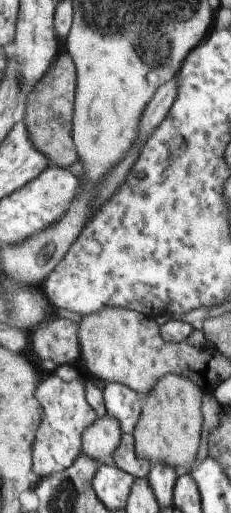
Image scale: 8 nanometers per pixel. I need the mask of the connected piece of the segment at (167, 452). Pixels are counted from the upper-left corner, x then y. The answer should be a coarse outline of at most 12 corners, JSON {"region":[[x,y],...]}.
{"region":[[163,375],[141,397],[135,453],[195,467],[201,401],[193,379]]}

